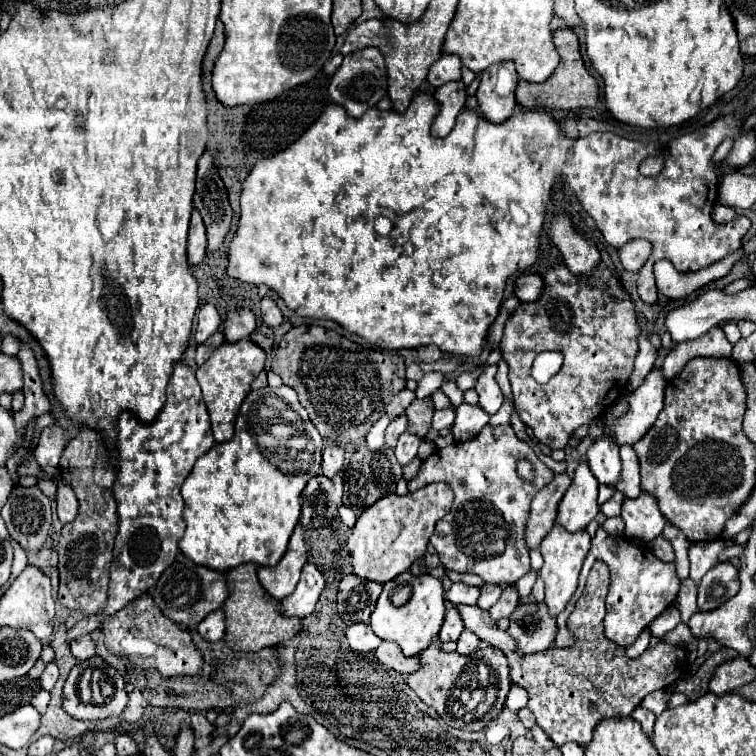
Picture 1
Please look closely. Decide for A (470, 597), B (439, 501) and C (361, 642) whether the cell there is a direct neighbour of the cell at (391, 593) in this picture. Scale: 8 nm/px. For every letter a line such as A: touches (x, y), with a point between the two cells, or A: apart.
A: touches (445, 598)
B: touches (395, 576)
C: touches (375, 632)

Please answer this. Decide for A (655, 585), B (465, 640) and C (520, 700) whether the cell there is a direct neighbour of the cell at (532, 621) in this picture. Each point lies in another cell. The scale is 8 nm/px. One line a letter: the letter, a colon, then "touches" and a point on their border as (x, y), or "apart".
A: touches (556, 631)
B: apart
C: apart

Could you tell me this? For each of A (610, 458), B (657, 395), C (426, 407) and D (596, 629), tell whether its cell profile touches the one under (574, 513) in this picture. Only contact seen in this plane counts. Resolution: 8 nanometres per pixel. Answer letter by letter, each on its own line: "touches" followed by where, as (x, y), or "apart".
A: touches (591, 472)
B: apart
C: apart
D: apart

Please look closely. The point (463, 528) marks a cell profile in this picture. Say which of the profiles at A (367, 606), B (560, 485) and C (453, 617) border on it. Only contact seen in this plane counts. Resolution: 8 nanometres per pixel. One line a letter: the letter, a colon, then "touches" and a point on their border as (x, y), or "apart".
A: apart
B: touches (529, 511)
C: apart

